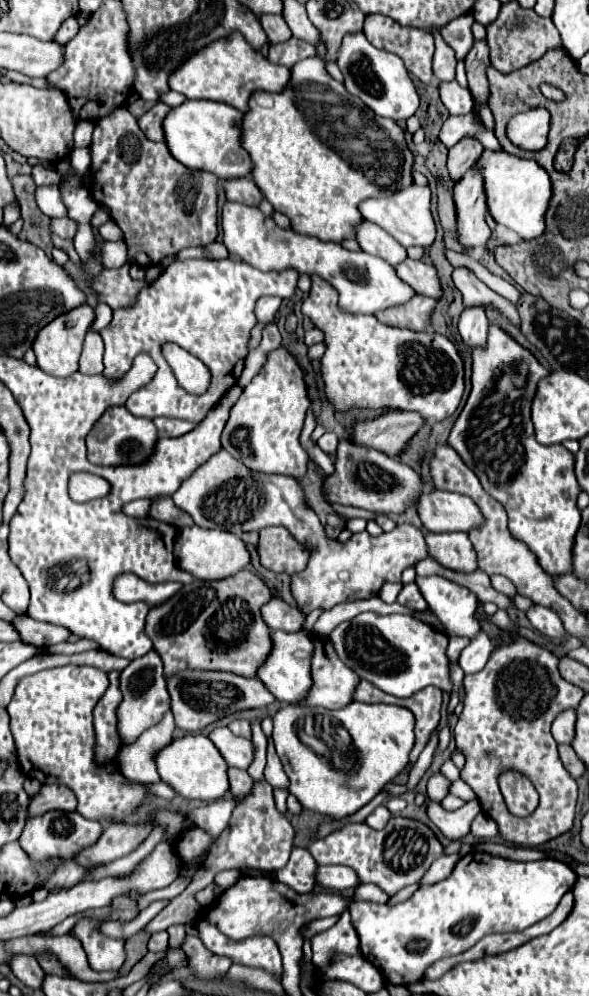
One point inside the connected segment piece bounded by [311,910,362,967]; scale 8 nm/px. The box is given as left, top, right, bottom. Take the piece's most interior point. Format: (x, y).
(342, 937)

